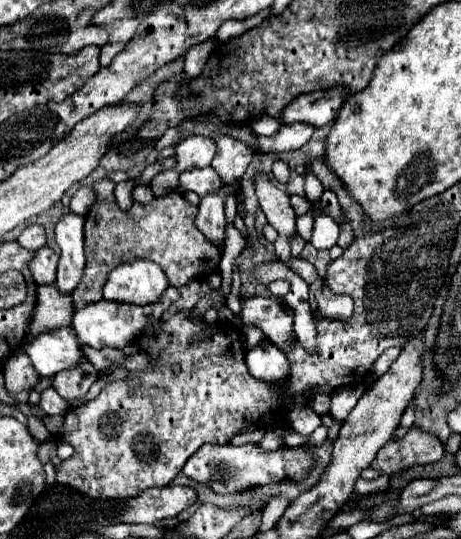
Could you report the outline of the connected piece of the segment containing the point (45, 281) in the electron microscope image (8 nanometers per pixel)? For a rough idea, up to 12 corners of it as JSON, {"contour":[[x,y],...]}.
{"contour":[[41,247],[31,273],[37,285],[53,285],[59,255]]}

